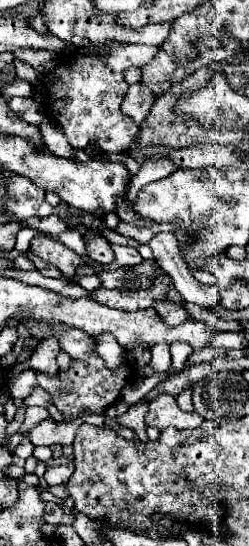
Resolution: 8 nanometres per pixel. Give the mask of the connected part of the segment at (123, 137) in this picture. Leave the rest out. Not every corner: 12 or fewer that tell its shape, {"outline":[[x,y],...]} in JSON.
{"outline":[[109,43],[51,75],[45,109],[75,149],[97,137],[129,149],[139,130],[119,111],[123,73],[160,47]]}

